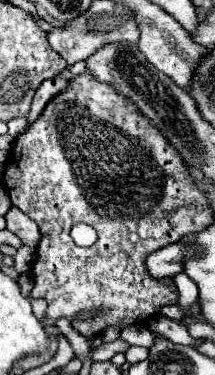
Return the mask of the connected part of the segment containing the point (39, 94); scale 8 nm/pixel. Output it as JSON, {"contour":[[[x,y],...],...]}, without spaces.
{"contour":[[[68,69],[62,71],[60,75],[44,81],[44,83],[40,85],[40,89],[36,91],[36,97],[34,97],[34,101],[32,101],[32,109],[30,109],[30,113],[28,113],[26,117],[28,117],[30,121],[38,119],[38,117],[42,115],[42,111],[44,111],[44,105],[46,105],[48,101],[52,101],[56,95],[60,95],[62,91],[66,91],[70,81],[72,81],[72,73],[70,73]]]}

